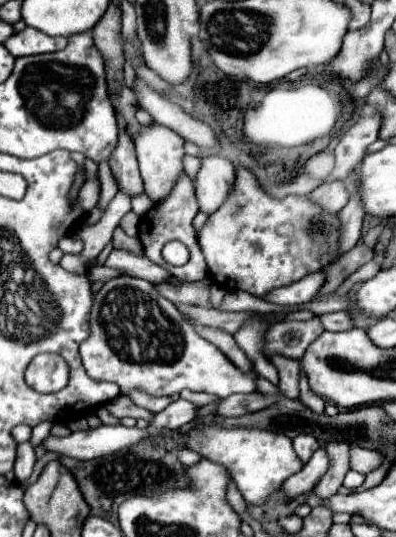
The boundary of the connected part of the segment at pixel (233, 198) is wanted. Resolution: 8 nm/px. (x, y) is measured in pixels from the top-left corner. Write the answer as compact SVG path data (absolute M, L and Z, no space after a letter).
M239 169L237 187L233 189L233 195L229 195L229 203L225 203L221 211L213 213L207 219L197 239L207 259L209 271L215 275L213 279L217 285L225 289L241 289L241 291L247 291L249 295L269 295L273 289L295 283L303 279L307 273L321 269L323 257L329 251L327 239L331 239L331 255L335 259L337 215L325 215L325 211L319 211L319 207L313 207L313 203L309 203L305 197L285 197L283 201L271 199L261 191L261 187L257 185L257 179L249 169Z

